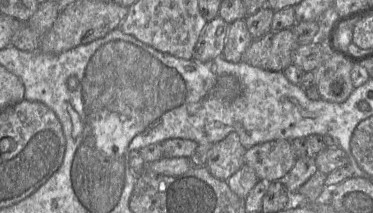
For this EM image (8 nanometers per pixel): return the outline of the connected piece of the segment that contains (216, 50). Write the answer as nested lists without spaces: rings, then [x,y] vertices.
[[[219,16],[207,22],[195,45],[193,59],[206,62],[222,56],[229,25]]]

